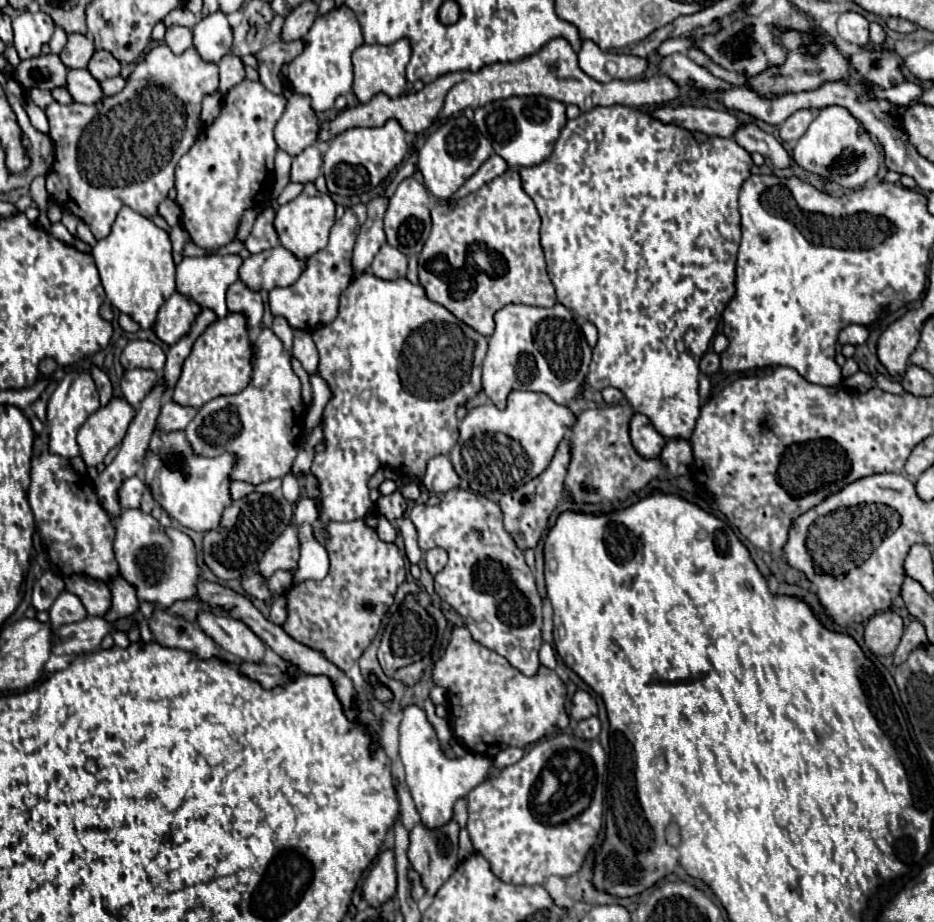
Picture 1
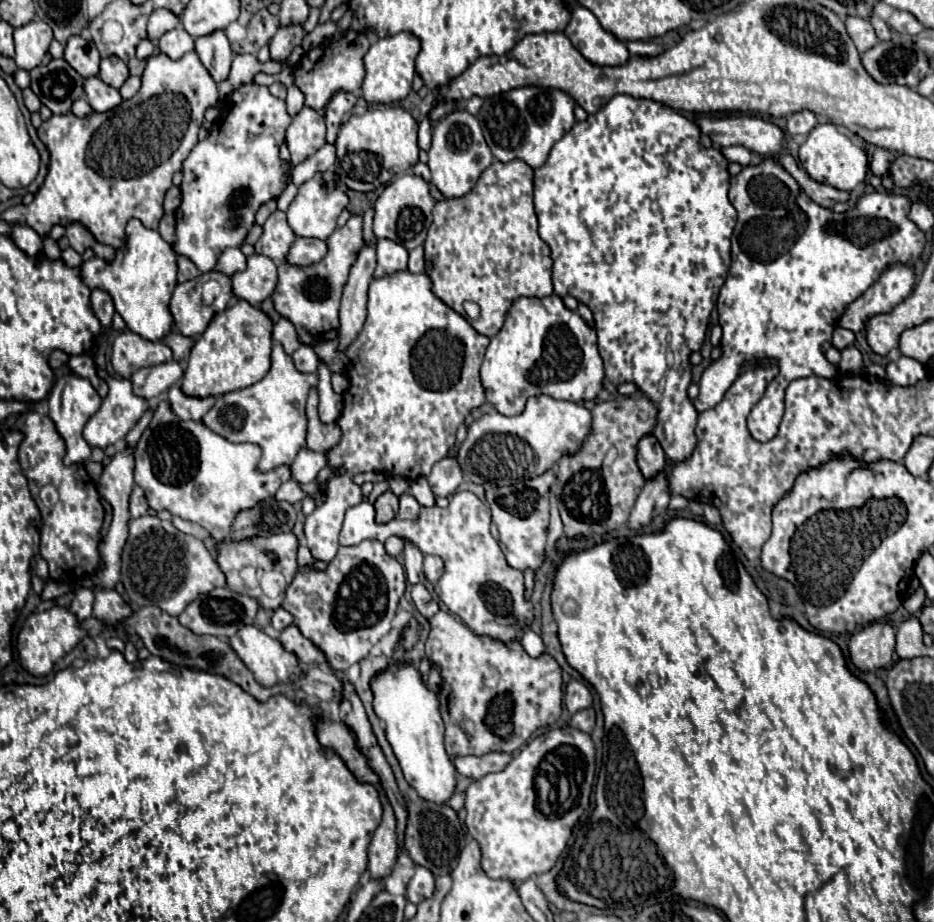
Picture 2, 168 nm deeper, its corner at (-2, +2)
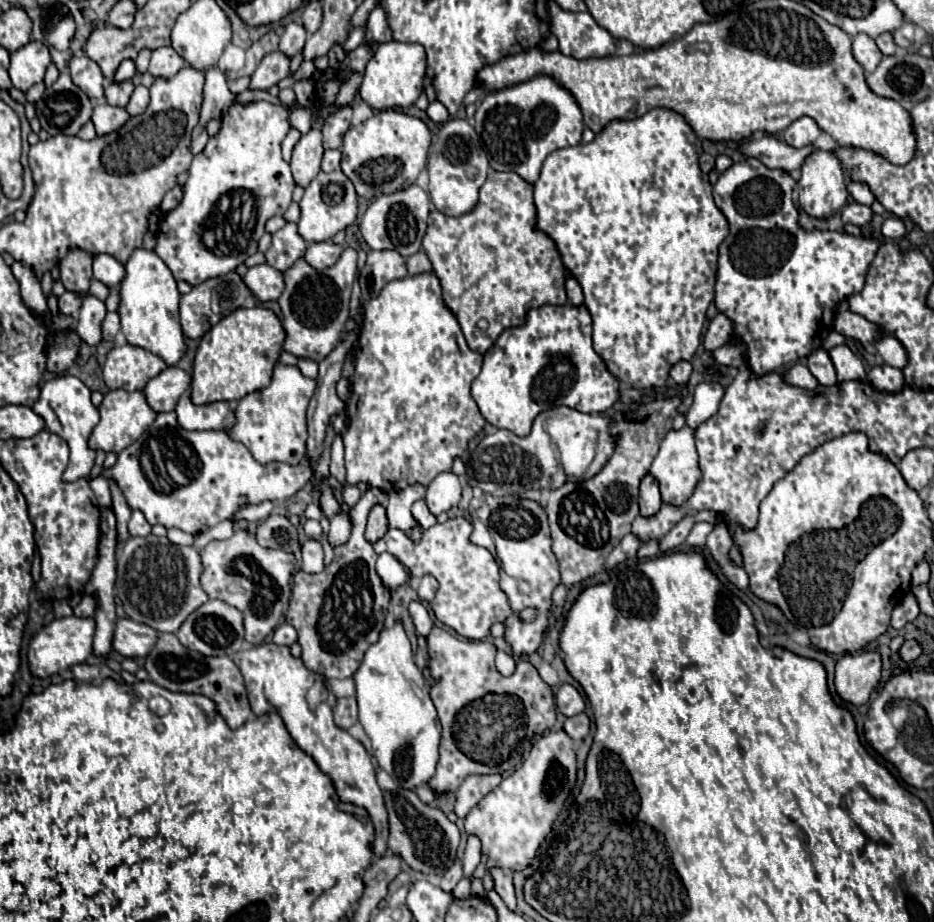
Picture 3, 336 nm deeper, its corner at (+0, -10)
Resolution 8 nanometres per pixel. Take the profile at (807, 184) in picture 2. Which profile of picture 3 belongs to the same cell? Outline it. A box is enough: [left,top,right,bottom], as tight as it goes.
[841,202,873,226]

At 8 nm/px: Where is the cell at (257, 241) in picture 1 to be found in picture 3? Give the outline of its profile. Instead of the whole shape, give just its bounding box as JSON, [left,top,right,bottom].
[265,222,307,272]

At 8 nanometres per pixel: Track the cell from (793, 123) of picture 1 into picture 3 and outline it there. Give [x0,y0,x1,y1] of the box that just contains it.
[783,116,821,148]

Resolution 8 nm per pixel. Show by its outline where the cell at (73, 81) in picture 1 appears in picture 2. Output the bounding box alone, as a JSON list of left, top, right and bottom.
[85,78,123,112]

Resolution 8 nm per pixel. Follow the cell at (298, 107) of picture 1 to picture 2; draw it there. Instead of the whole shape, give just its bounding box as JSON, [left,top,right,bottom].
[287,108,325,166]

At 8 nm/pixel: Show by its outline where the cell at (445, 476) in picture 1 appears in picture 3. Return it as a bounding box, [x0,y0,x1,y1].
[425,472,461,516]

